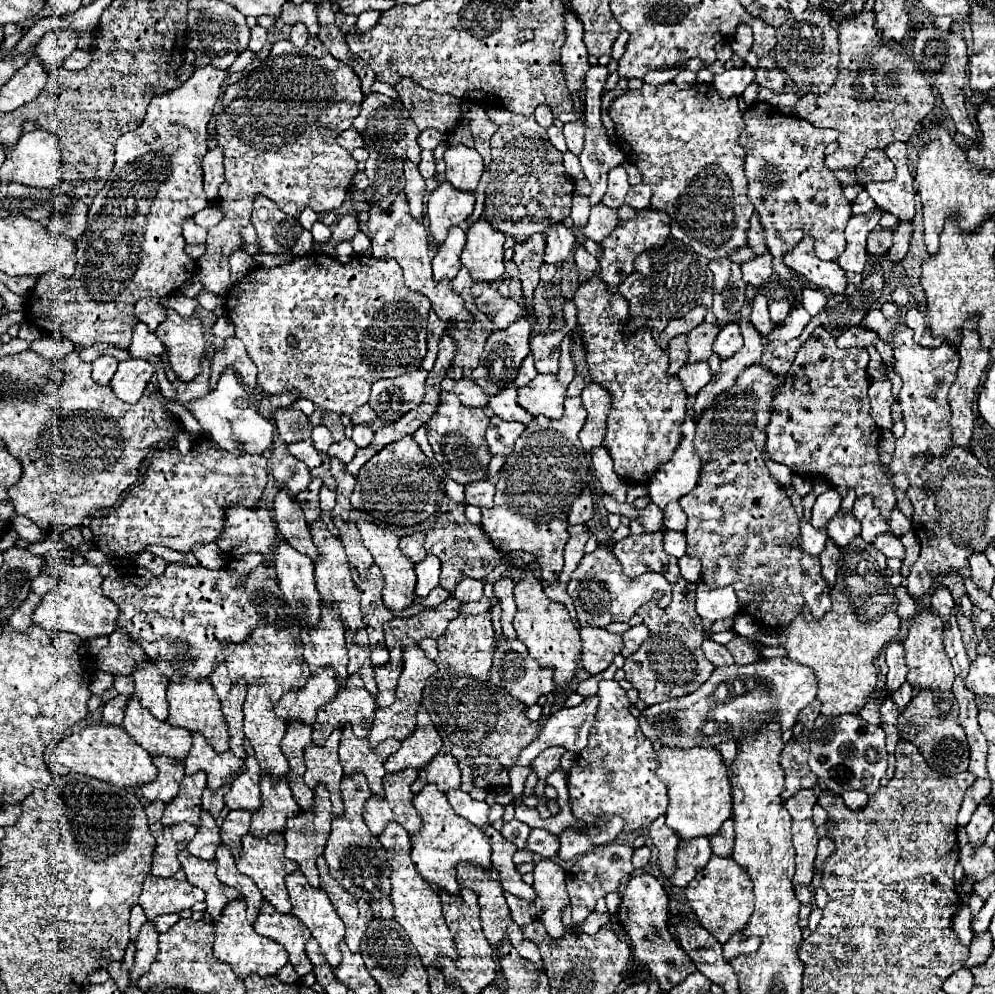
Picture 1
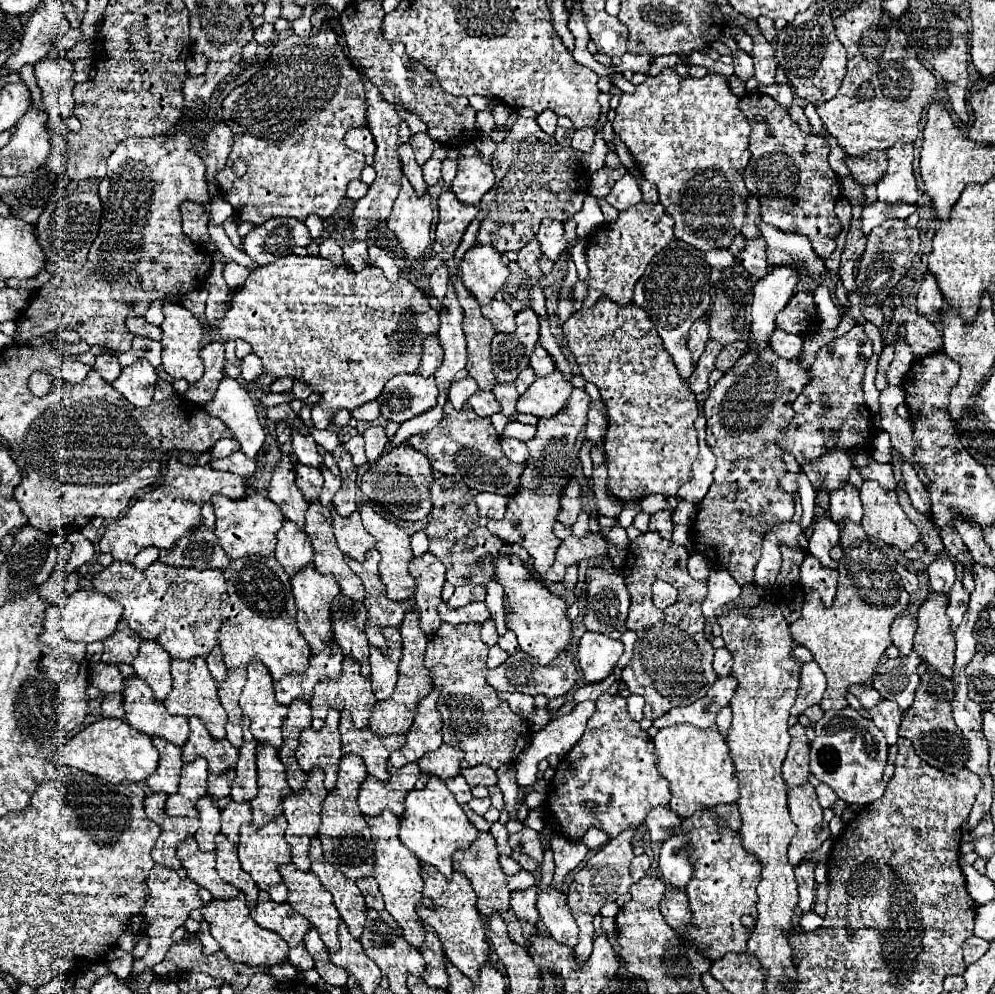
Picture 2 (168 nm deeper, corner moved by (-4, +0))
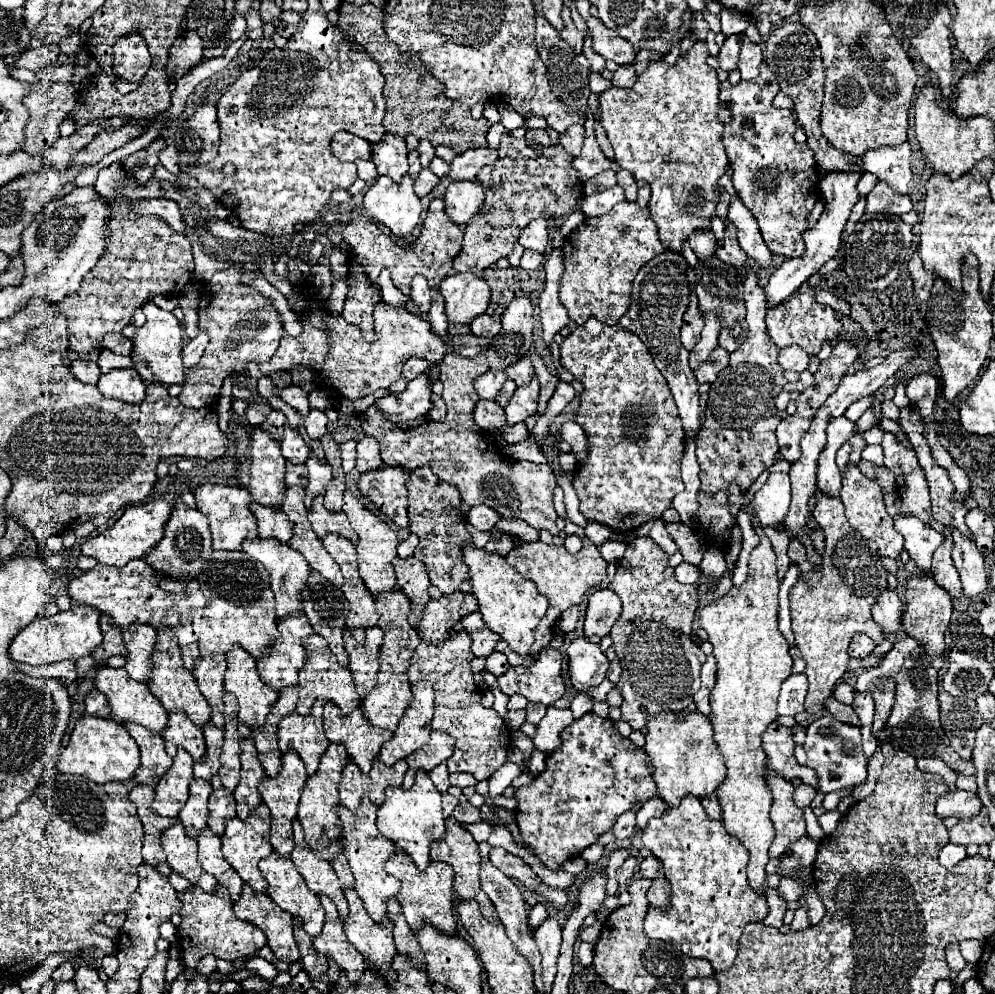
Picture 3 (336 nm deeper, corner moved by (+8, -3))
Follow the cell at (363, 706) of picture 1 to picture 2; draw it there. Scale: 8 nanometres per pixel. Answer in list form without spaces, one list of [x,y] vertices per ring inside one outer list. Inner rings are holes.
[[[344,657],[342,661],[342,673],[336,681],[320,681],[320,685],[316,685],[310,707],[312,707],[312,729],[322,729],[324,719],[328,709],[348,709],[352,715],[354,725],[358,729],[364,729],[364,725],[368,725],[368,719],[372,715],[372,709],[376,705],[376,697],[370,689],[370,681],[366,677],[360,675],[360,665],[356,661],[352,661],[350,657]]]

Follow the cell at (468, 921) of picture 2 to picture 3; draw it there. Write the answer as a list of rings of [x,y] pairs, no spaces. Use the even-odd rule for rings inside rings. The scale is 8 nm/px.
[[[398,850],[392,860],[384,864],[386,872],[396,876],[402,882],[398,902],[402,906],[402,912],[406,916],[406,922],[414,928],[414,932],[420,932],[426,922],[430,922],[438,932],[448,936],[458,936],[458,924],[456,924],[456,896],[454,896],[454,872],[452,866],[444,862],[432,862],[426,870],[418,870],[412,864],[412,858],[406,856],[406,852]]]

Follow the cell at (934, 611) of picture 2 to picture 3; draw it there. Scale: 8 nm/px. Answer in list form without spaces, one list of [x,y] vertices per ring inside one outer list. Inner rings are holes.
[[[914,576],[908,580],[906,586],[906,610],[904,610],[904,618],[902,618],[902,626],[904,632],[914,638],[922,648],[924,654],[928,656],[942,656],[944,654],[944,632],[950,624],[950,614],[952,614],[952,600],[950,594],[946,590],[942,590],[932,576]]]

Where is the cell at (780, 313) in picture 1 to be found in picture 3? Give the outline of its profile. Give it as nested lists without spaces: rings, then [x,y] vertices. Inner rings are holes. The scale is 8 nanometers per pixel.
[[[796,292],[776,308],[770,308],[766,314],[766,326],[768,326],[768,336],[774,340],[778,348],[798,344],[802,350],[808,354],[818,354],[820,346],[824,340],[836,340],[838,332],[842,330],[842,324],[836,316],[836,312],[824,304],[818,304],[810,294],[806,292]]]

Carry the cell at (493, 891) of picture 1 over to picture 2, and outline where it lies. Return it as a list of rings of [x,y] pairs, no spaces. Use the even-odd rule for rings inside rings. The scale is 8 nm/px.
[[[478,833],[476,841],[468,847],[468,849],[460,849],[456,853],[452,853],[452,863],[454,863],[454,869],[464,873],[474,891],[476,891],[476,907],[478,907],[478,913],[482,917],[490,917],[492,913],[500,913],[506,927],[508,927],[508,935],[512,941],[516,941],[518,945],[524,945],[524,937],[522,937],[522,927],[520,927],[520,921],[518,917],[514,915],[512,907],[510,907],[510,891],[506,887],[506,875],[498,863],[498,851],[496,851],[496,843],[494,843],[494,837],[490,833]]]

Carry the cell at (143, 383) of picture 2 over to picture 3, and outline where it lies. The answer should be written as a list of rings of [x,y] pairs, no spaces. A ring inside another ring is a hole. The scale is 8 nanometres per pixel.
[[[120,368],[102,374],[96,386],[102,396],[122,400],[128,404],[140,404],[144,400],[144,390],[146,390],[144,380],[134,368]]]

